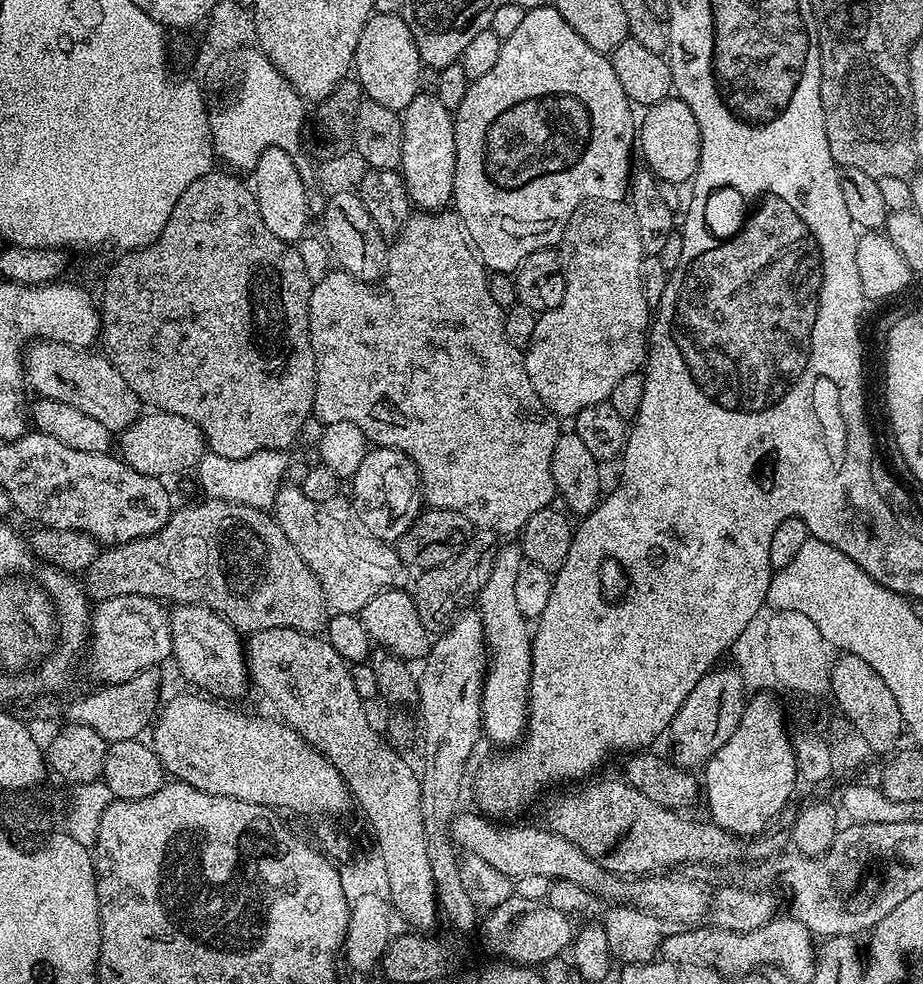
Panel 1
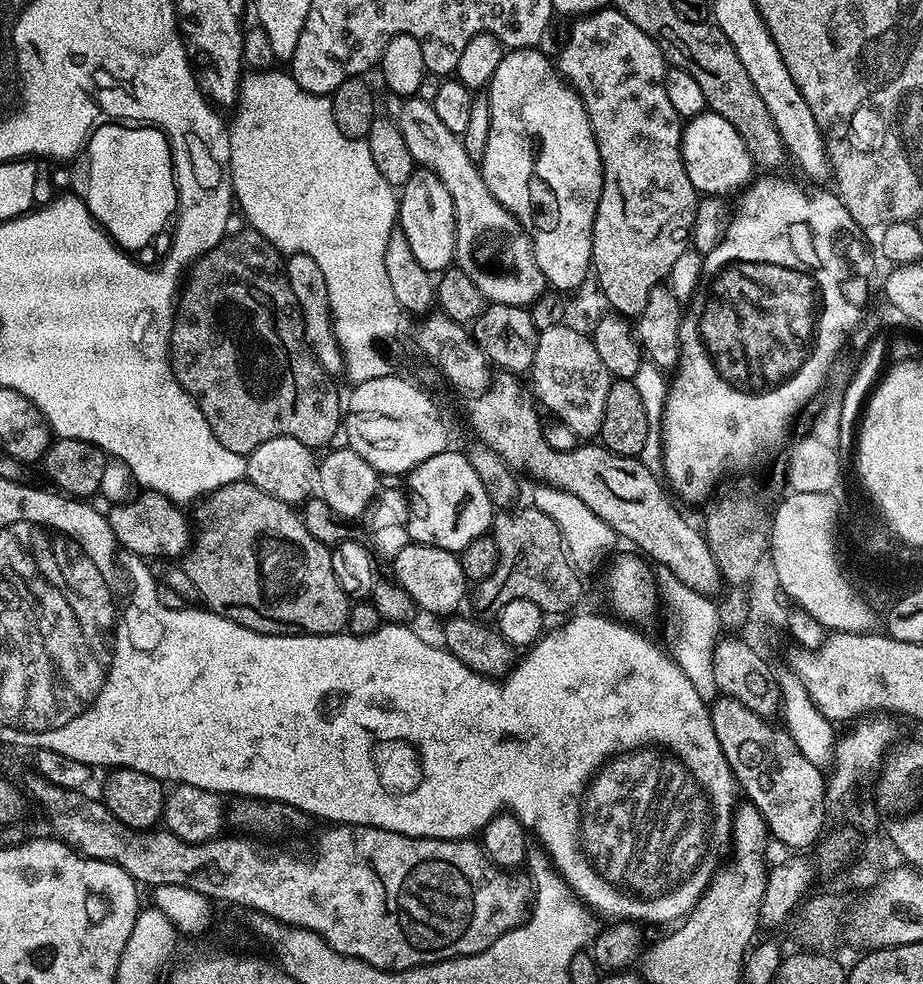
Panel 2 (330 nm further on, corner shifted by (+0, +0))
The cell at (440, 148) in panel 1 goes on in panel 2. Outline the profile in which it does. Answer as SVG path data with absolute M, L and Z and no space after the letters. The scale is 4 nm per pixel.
M417 167L412 176L399 189L398 227L406 234L411 248L414 249L414 258L418 258L418 263L425 270L439 274L444 269L453 267L456 259L456 211L446 186L442 186L442 182L432 173L431 168Z

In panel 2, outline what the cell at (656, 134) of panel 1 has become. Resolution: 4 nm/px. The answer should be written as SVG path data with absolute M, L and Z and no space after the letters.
M711 110L699 112L683 125L680 134L680 153L686 166L686 178L705 196L727 197L727 192L739 193L753 179L754 165L746 142L722 118L722 114Z

